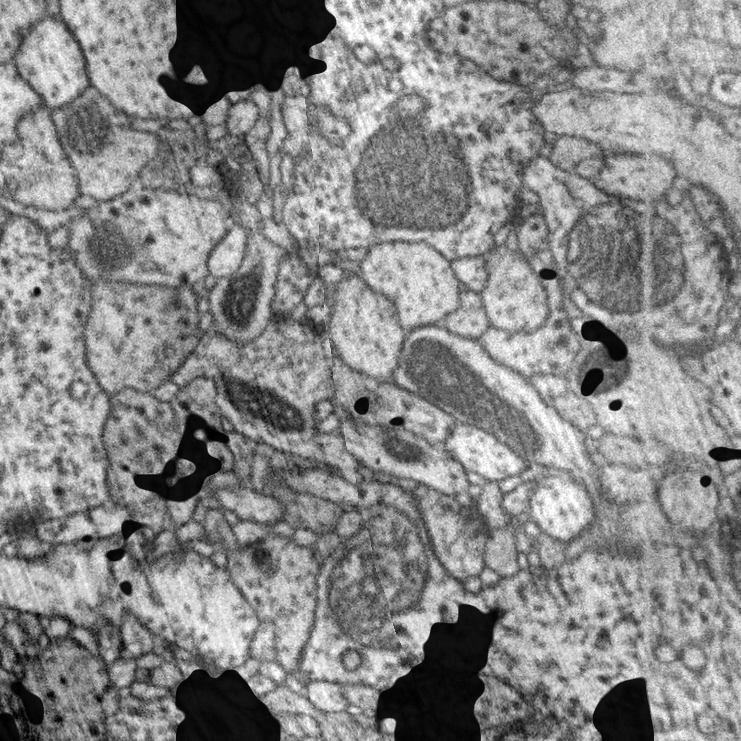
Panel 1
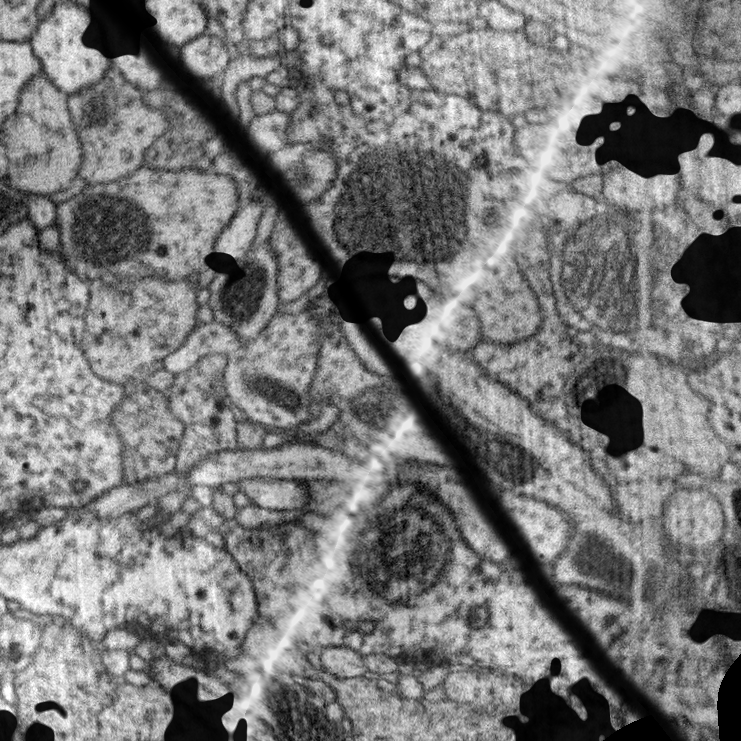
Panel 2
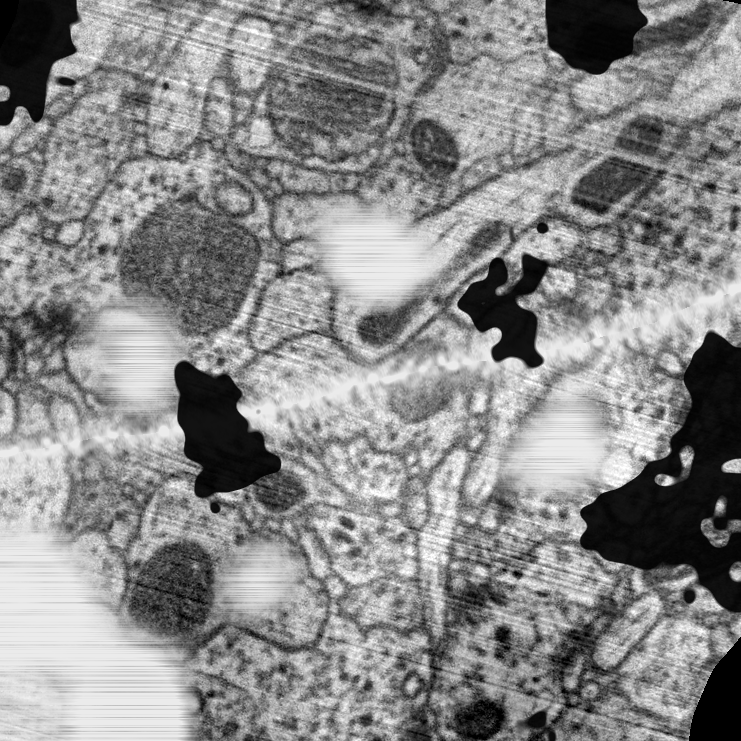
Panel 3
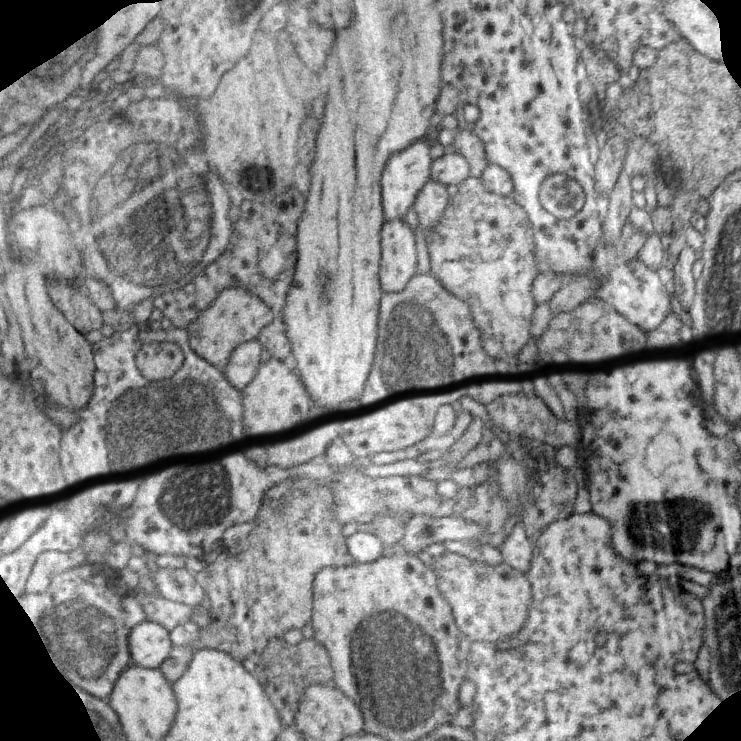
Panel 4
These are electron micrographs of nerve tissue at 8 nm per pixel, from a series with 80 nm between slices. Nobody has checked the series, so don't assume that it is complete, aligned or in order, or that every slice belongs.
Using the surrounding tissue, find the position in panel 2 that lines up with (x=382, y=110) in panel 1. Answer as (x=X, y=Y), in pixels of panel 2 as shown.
(x=360, y=151)

